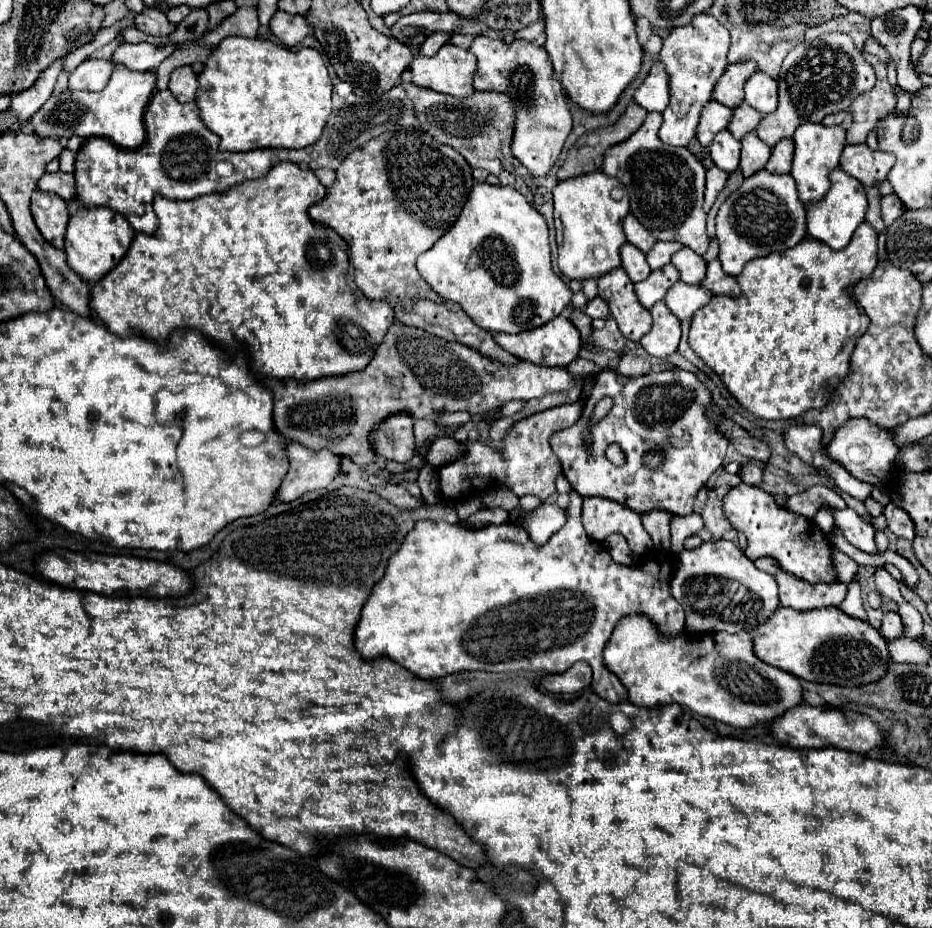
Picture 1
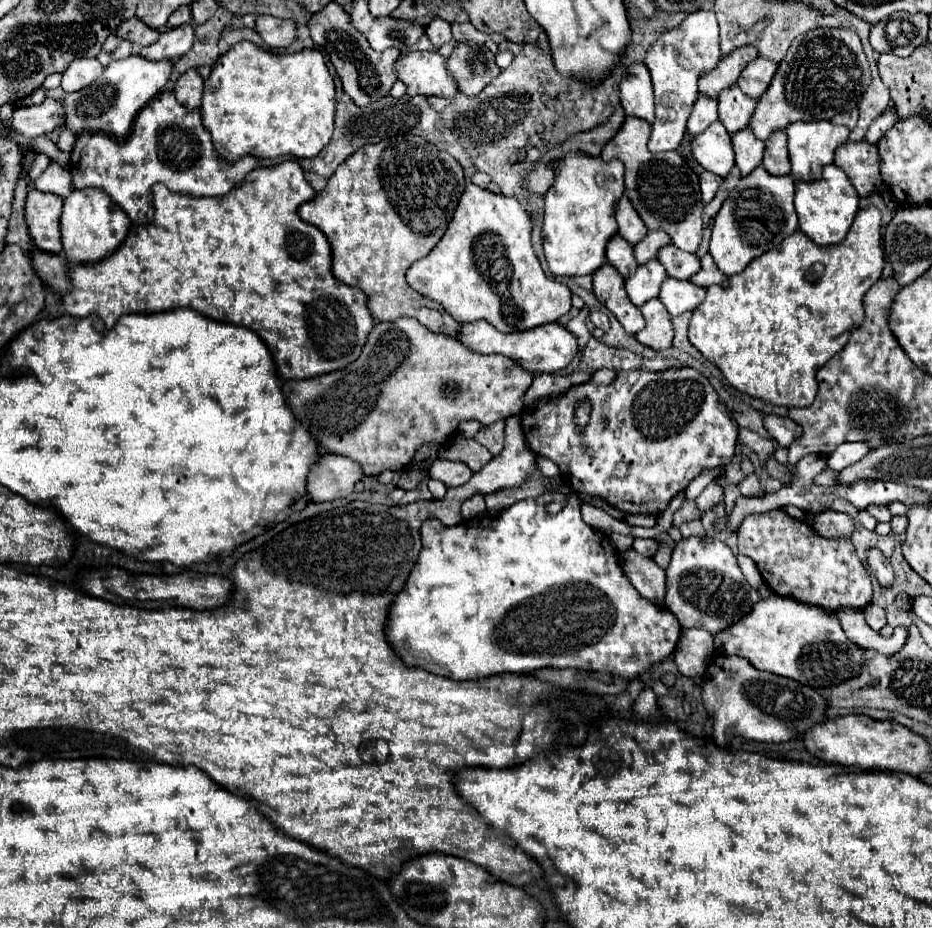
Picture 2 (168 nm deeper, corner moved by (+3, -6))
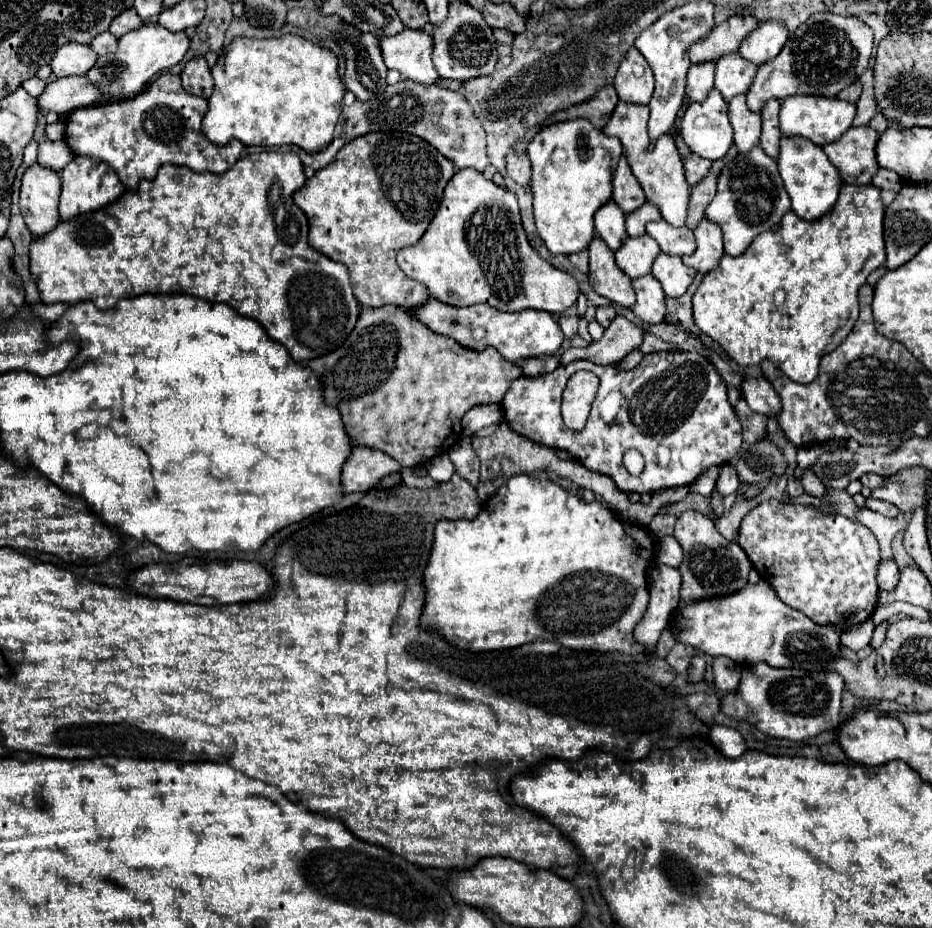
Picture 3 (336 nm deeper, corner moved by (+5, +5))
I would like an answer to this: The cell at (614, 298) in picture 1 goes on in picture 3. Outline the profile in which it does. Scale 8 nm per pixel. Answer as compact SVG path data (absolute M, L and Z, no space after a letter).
M594 237L592 245L588 247L590 253L590 285L594 291L622 307L632 307L636 303L636 293L632 289L632 281L618 269L614 261L614 251L608 245Z

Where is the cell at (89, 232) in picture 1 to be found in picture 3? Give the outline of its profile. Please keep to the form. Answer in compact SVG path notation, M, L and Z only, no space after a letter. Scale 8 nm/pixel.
M74 157L72 163L68 163L62 173L62 195L60 195L60 221L70 221L78 215L94 213L98 209L104 209L120 199L124 193L124 187L120 185L120 179L114 175L108 165L102 165L102 161L92 161L90 157Z

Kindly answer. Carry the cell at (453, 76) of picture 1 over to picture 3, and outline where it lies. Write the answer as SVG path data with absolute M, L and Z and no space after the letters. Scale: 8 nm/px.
M404 29L396 37L380 39L382 57L388 69L400 71L404 79L420 85L434 85L440 75L432 63L432 37L424 31Z

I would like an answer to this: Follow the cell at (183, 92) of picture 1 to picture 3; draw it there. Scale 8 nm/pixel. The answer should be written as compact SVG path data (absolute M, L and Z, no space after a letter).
M194 57L186 63L184 71L180 73L182 85L188 93L198 95L198 97L210 97L214 81L210 75L210 67L206 65L204 57Z

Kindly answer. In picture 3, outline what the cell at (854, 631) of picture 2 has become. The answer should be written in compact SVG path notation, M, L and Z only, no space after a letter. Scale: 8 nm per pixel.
M866 619L866 621L856 623L842 631L842 645L850 647L854 651L860 651L870 645L872 633L874 633L874 623L872 623L872 619Z

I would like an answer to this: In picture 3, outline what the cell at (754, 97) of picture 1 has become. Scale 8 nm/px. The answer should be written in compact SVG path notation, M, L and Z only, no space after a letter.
M766 21L766 23L760 23L744 39L744 45L740 45L738 53L746 61L750 61L754 65L762 65L780 53L786 39L788 39L788 33L784 33L784 27L780 23Z

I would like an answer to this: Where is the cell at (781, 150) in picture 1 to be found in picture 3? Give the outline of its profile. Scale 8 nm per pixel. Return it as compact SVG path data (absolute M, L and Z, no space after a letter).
M768 101L768 105L764 105L764 109L762 109L762 137L760 137L760 147L772 159L778 159L778 153L780 153L778 113L780 113L780 101Z

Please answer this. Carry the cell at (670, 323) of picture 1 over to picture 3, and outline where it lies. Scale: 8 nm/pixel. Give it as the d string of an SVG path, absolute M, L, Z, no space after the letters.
M648 275L632 281L632 287L636 291L636 305L632 307L634 315L648 325L662 323L666 317L666 295L662 285Z

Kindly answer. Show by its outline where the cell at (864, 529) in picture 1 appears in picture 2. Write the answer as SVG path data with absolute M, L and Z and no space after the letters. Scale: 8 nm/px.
M874 548L868 550L868 566L882 588L888 588L894 584L894 570L880 550L874 550Z

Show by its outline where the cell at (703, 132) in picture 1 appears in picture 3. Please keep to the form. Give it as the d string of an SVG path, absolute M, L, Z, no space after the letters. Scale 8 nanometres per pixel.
M692 65L688 71L686 97L690 103L704 101L714 89L714 65Z

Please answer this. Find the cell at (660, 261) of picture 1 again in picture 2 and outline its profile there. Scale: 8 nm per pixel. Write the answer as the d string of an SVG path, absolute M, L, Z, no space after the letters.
M658 230L658 232L648 232L636 246L634 246L634 256L638 260L638 264L646 264L646 260L656 258L656 252L670 244L670 236L666 236L666 232Z

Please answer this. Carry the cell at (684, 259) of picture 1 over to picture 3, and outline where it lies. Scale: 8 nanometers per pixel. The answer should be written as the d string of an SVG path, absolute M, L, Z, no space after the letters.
M664 219L656 221L656 223L648 223L646 233L650 237L654 237L660 245L660 249L668 255L692 255L696 251L696 241L694 241L694 233L684 227L684 229L672 229Z

